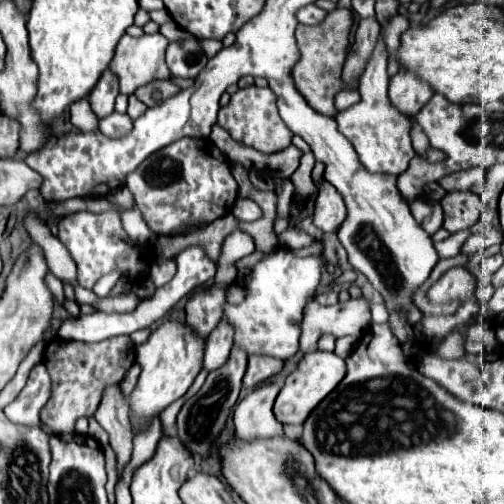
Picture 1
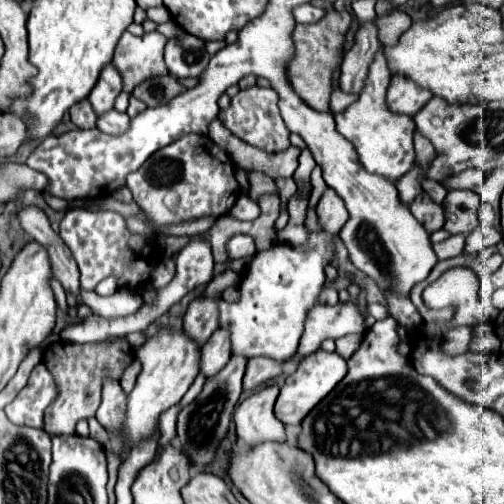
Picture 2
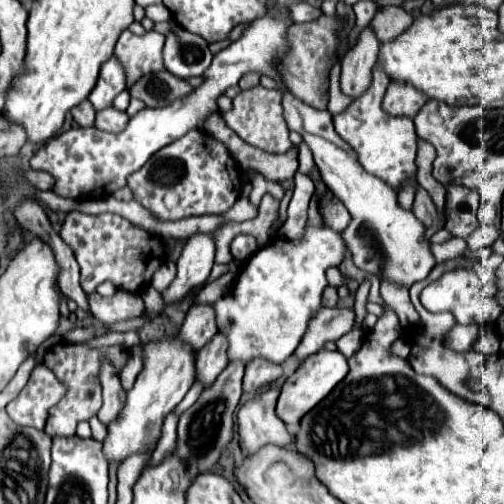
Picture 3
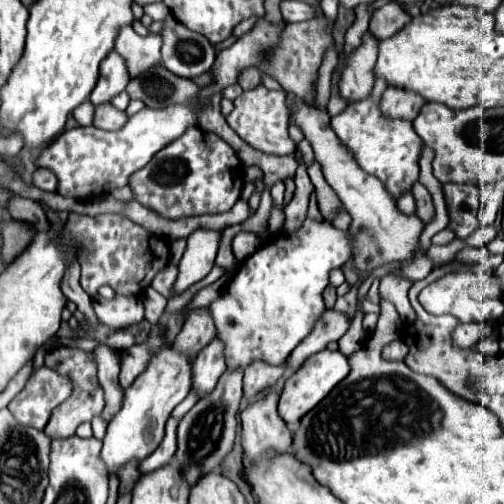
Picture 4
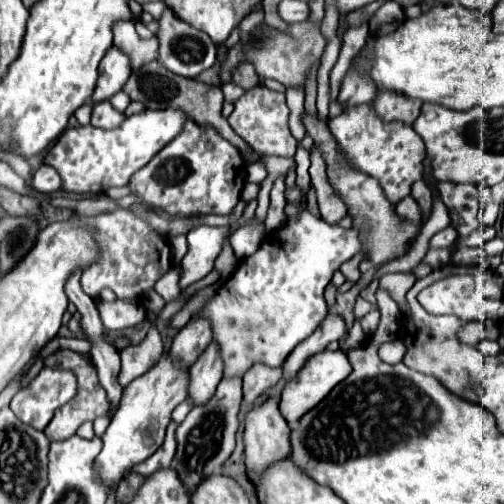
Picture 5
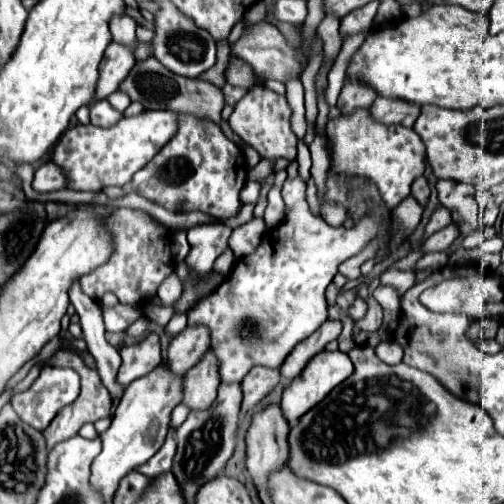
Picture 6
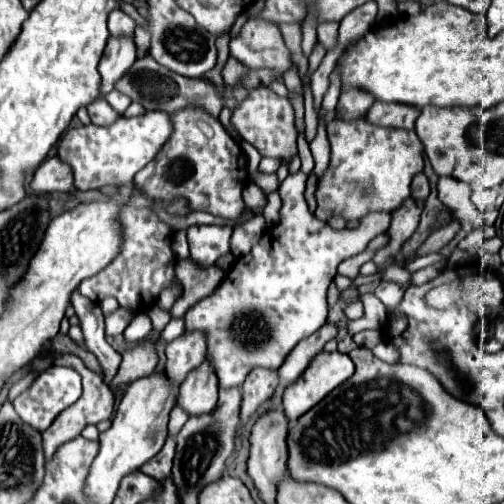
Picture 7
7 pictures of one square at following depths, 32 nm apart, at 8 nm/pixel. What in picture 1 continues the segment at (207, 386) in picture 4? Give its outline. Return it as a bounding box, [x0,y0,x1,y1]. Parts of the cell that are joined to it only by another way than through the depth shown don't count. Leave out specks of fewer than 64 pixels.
[204,320,234,372]

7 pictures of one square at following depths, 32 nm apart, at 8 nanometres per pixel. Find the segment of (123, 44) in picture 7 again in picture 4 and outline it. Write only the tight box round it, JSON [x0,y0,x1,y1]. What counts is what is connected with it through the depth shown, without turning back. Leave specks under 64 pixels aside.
[94,52,128,106]

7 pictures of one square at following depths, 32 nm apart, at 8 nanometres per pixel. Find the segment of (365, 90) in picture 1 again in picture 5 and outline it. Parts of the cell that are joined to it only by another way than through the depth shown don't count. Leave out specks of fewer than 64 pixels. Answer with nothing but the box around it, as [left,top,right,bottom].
[328,100,426,204]

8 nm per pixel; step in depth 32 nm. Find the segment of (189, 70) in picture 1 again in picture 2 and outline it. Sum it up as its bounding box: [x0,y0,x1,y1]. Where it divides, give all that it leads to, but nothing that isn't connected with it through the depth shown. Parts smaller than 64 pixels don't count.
[164,34,210,78]

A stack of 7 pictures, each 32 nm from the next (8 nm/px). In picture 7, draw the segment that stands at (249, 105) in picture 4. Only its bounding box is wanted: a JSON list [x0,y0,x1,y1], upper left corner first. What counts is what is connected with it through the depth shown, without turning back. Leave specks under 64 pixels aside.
[230,86,298,160]

